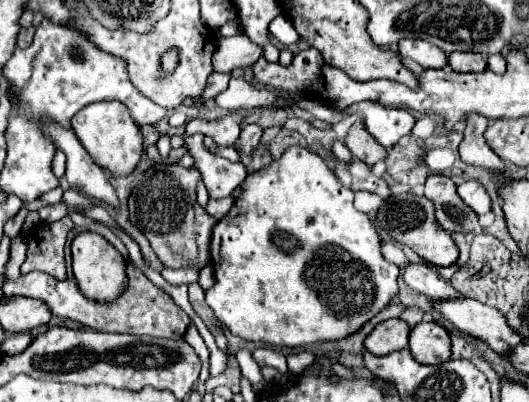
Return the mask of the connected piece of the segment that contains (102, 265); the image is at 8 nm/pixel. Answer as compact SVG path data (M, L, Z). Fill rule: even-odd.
M80 232L72 240L72 270L80 290L92 300L114 300L120 292L124 292L128 286L124 264L122 254L96 232Z

